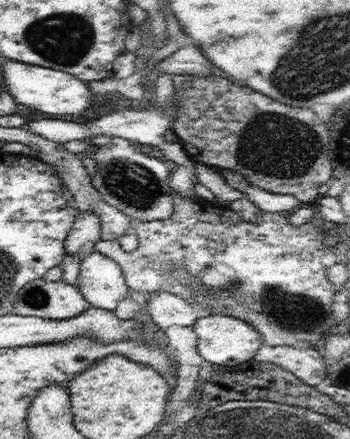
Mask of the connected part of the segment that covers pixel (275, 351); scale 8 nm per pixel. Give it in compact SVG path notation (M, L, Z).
M266 343L257 350L255 358L252 360L257 363L272 363L275 365L280 365L286 370L290 371L292 374L296 375L304 384L309 384L310 386L321 388L320 382L327 377L327 366L323 355L319 348L308 347L308 348L294 348L293 346L270 346Z

